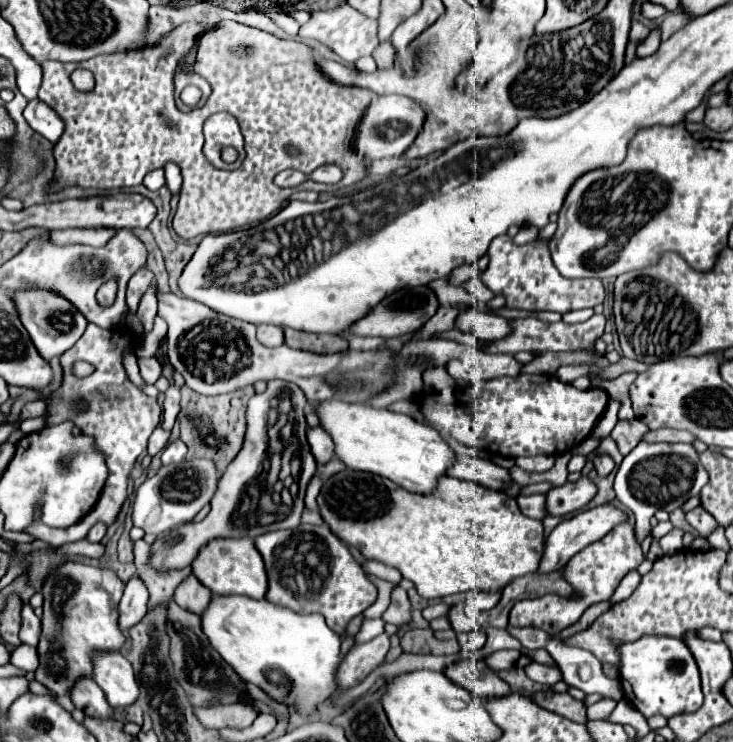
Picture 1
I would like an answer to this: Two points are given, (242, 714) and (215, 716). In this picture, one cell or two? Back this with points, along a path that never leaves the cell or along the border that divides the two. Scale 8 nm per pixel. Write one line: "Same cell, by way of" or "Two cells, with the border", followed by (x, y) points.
Same cell, by way of (228, 714)

